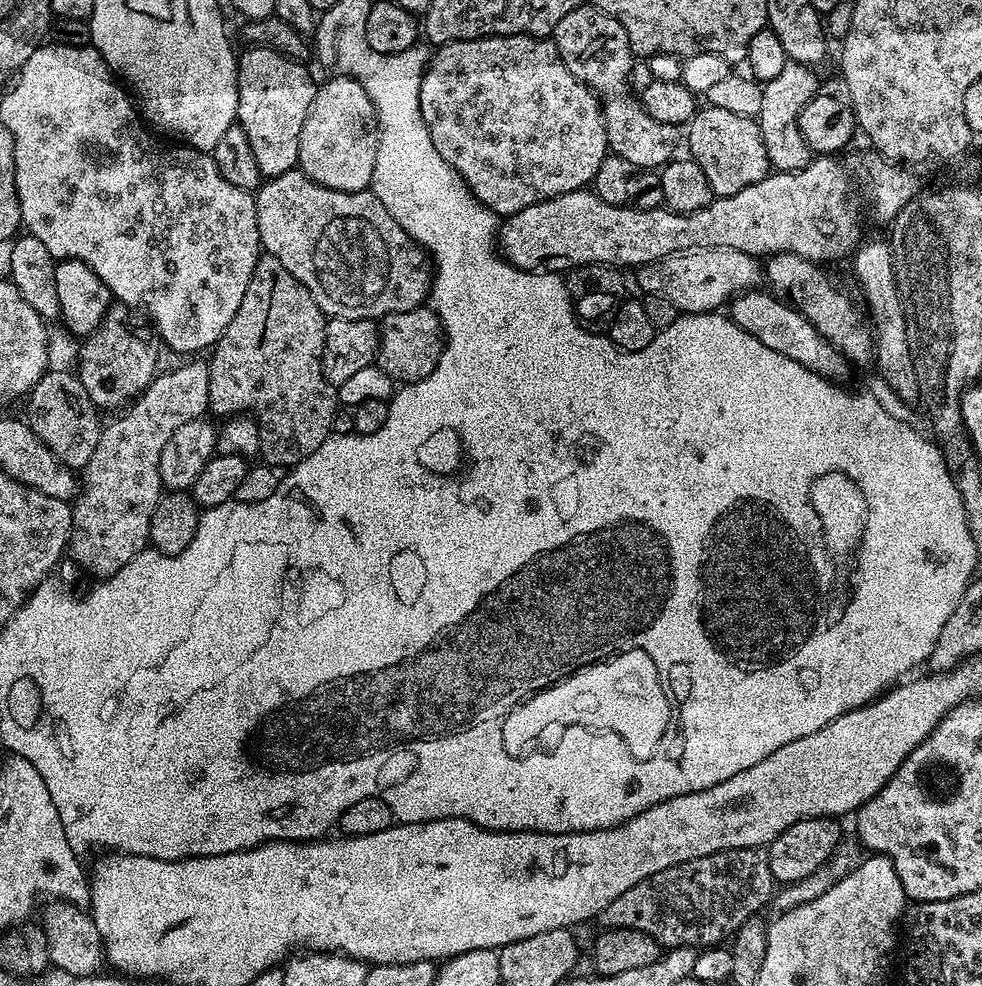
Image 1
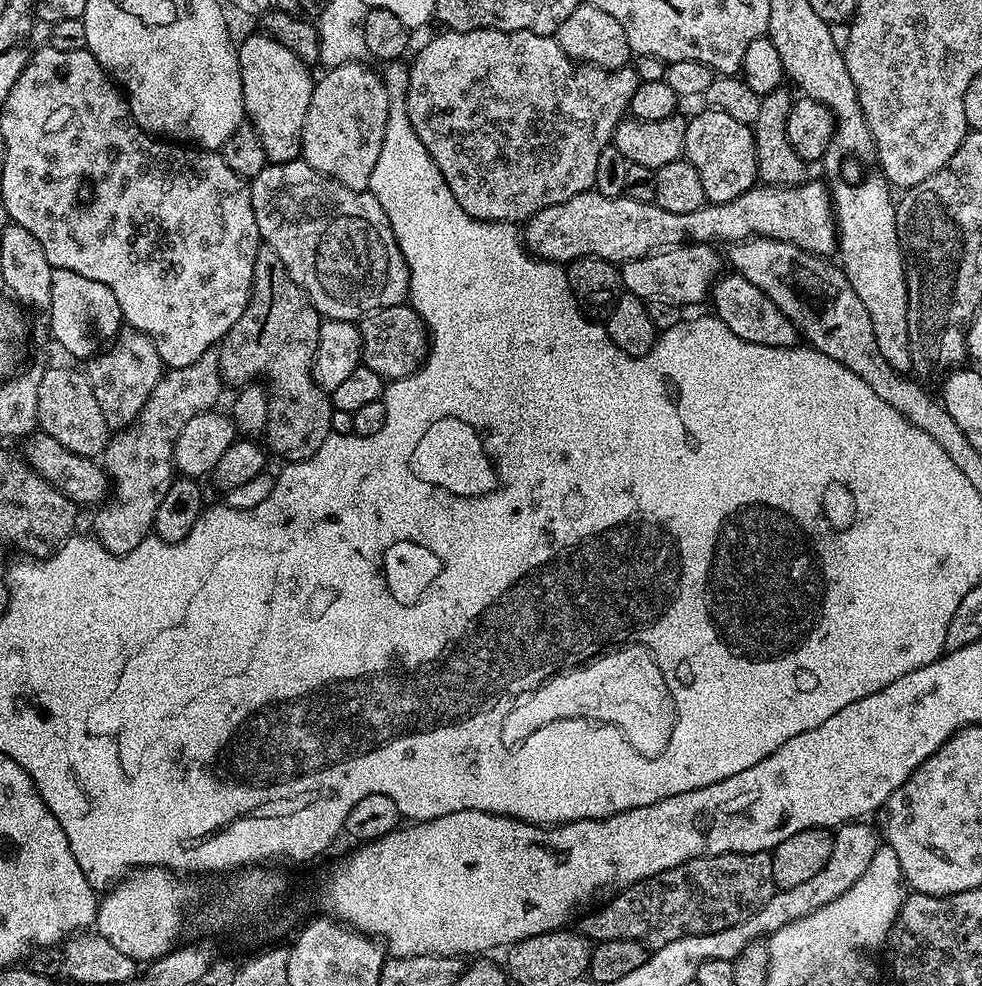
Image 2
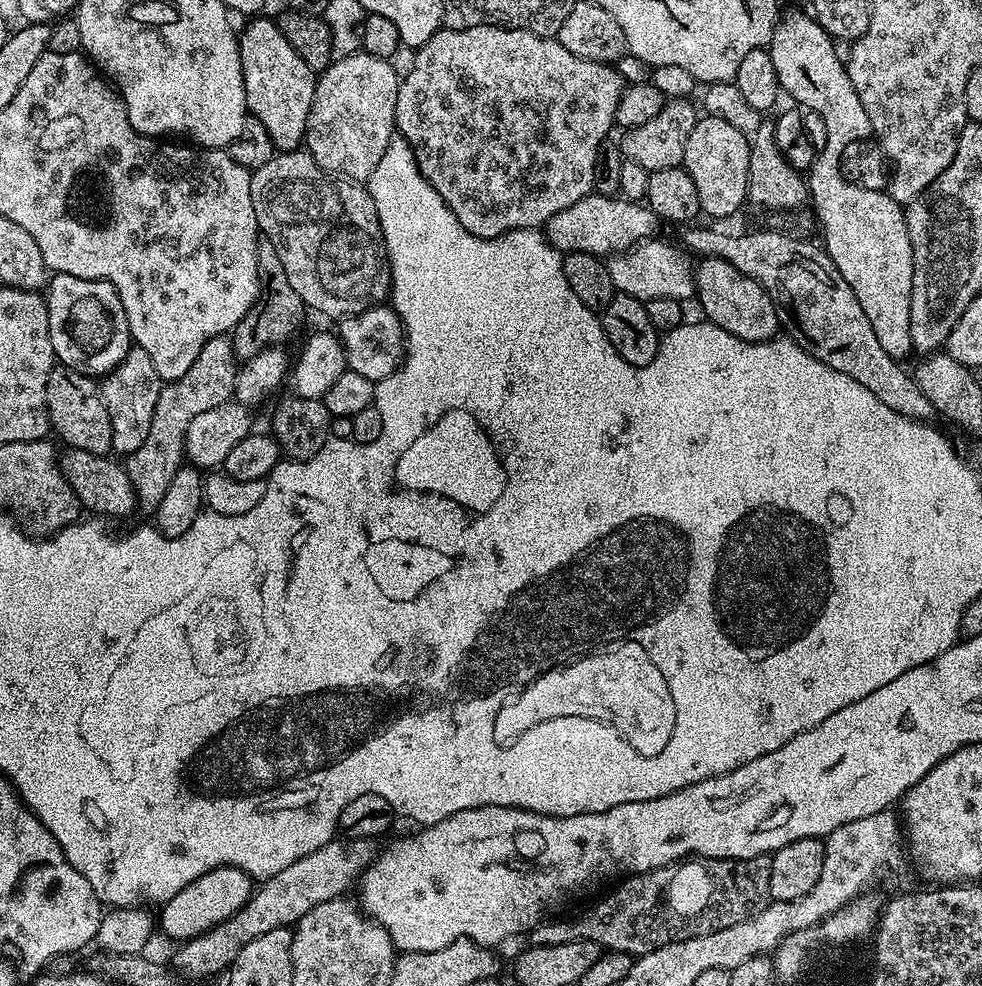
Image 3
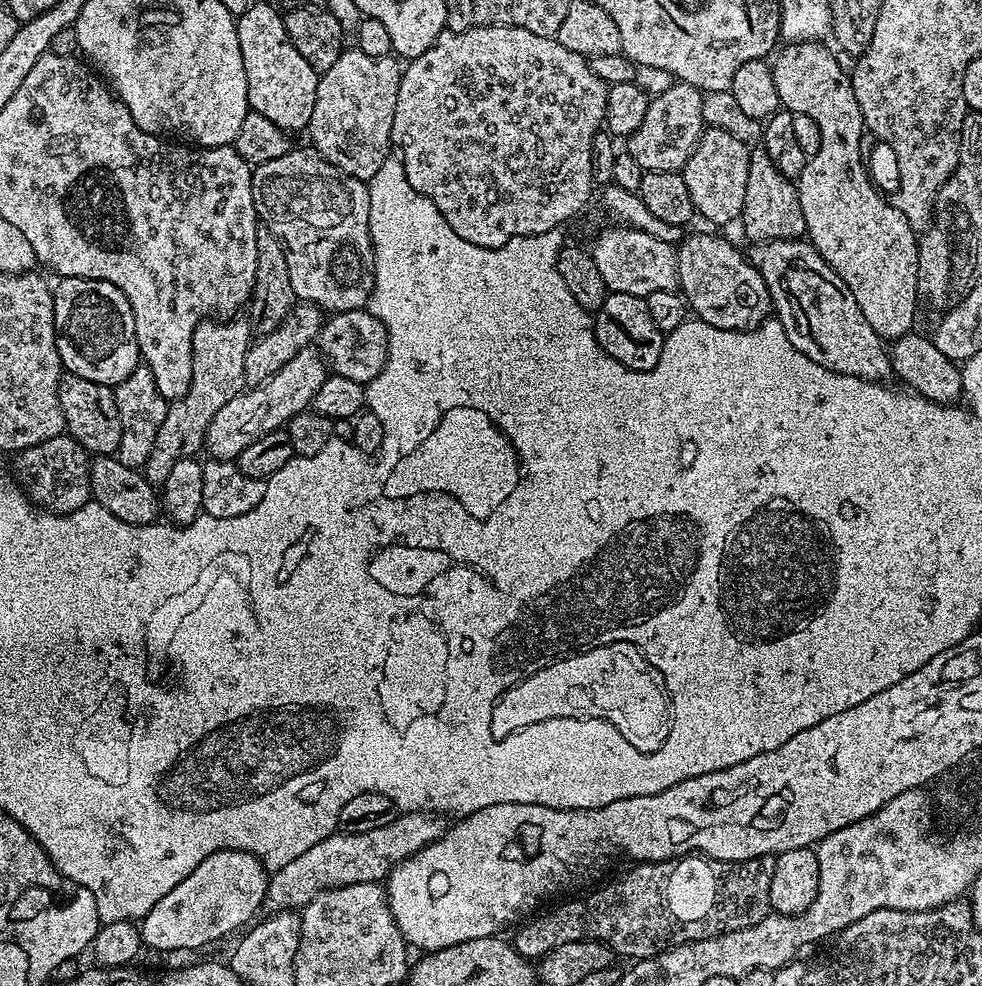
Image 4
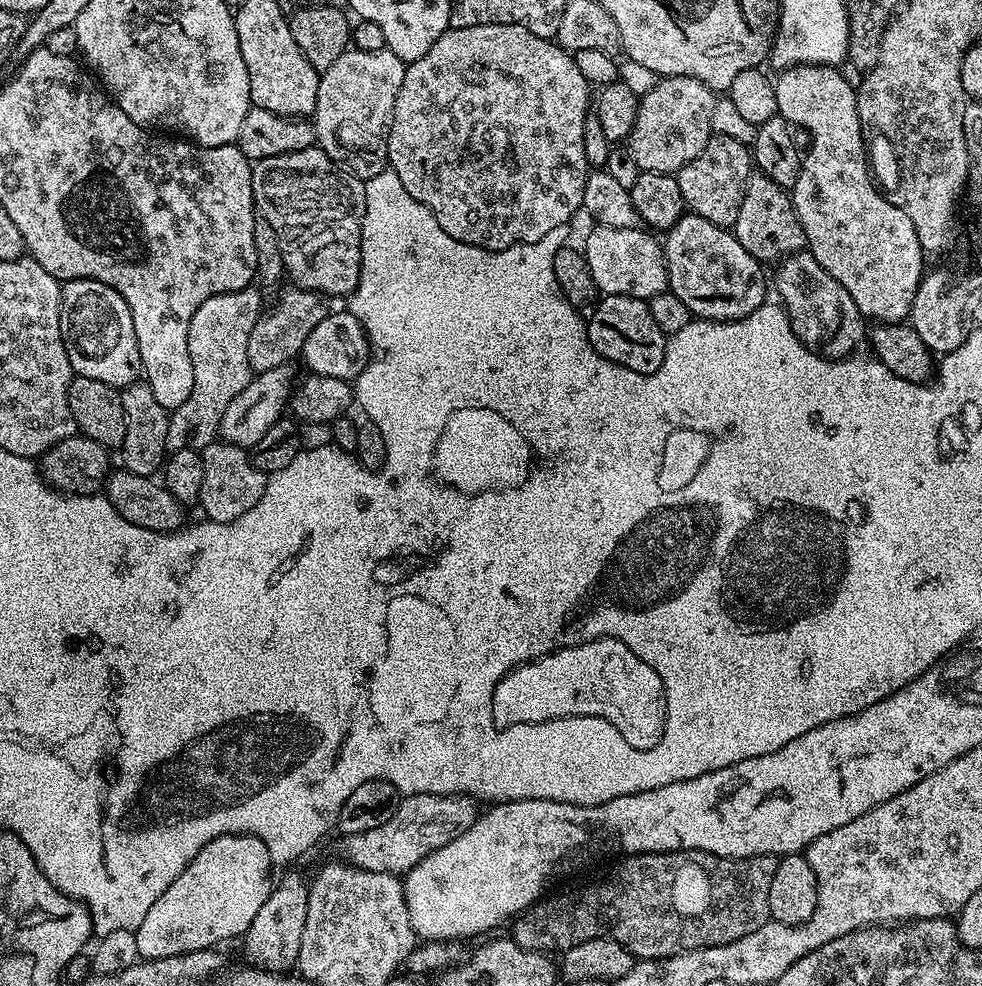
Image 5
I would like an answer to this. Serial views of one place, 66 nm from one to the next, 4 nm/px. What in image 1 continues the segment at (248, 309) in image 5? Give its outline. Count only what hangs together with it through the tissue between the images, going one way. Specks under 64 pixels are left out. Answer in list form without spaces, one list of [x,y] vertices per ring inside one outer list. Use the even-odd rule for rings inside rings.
[[[200,358],[193,364],[184,364],[181,368],[161,371],[150,382],[150,386],[127,405],[126,411],[113,424],[105,423],[100,430],[98,446],[90,454],[90,462],[82,470],[82,483],[79,485],[76,499],[72,504],[72,539],[70,556],[77,560],[96,578],[112,576],[126,562],[137,559],[140,553],[149,547],[150,522],[156,513],[156,507],[162,495],[158,462],[162,446],[170,442],[174,430],[191,420],[201,419],[209,411],[210,374],[207,363]]]

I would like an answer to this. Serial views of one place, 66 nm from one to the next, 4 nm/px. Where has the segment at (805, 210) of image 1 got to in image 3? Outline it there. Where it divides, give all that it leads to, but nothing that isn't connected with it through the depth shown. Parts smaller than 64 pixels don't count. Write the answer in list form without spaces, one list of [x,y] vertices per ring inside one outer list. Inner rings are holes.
[[[589,194],[574,206],[566,206],[554,218],[550,218],[546,225],[546,235],[553,248],[562,254],[581,252],[594,254],[601,258],[611,258],[617,252],[625,252],[644,240],[651,240],[657,235],[656,224],[658,218],[647,203],[617,198],[616,196],[602,196]]]

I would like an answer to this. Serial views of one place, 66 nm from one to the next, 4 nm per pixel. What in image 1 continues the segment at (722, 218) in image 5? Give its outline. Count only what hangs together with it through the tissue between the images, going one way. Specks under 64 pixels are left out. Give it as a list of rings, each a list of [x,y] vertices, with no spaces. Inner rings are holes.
[[[704,106],[686,125],[688,131],[688,148],[691,159],[702,166],[706,178],[712,187],[713,197],[738,194],[738,190],[746,190],[754,182],[762,182],[764,176],[769,175],[770,165],[766,158],[766,146],[762,146],[762,134],[760,125],[753,117],[734,114],[733,111]]]

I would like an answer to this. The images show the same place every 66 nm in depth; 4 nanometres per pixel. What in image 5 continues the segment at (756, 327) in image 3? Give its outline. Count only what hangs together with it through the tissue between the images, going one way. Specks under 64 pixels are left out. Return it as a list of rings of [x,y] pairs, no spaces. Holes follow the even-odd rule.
[[[685,214],[676,225],[667,229],[665,236],[668,237],[663,237],[662,247],[668,271],[668,291],[682,298],[682,303],[691,310],[693,317],[701,320],[741,320],[765,304],[761,261],[754,259],[746,246],[738,242],[735,231],[706,222],[706,218],[701,216]]]

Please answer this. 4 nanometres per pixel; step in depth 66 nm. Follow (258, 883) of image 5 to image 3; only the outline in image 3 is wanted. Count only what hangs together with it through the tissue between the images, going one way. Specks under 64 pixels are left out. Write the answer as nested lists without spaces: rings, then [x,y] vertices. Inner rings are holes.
[[[220,867],[208,871],[179,891],[174,898],[161,907],[158,924],[177,940],[192,939],[207,929],[220,924],[234,915],[252,896],[254,884],[244,871],[234,867]]]

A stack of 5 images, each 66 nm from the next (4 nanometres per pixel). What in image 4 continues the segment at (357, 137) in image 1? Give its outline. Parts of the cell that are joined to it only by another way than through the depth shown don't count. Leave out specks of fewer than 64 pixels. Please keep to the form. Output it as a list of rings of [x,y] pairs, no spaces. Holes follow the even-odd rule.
[[[345,50],[338,62],[334,62],[334,66],[330,66],[330,70],[319,73],[320,81],[318,82],[318,94],[314,98],[314,110],[310,114],[310,122],[306,129],[306,136],[309,136],[311,147],[316,149],[318,154],[322,154],[322,158],[326,158],[326,162],[332,167],[337,168],[339,172],[344,172],[347,176],[353,176],[365,182],[372,180],[374,174],[378,174],[378,166],[382,166],[384,160],[389,159],[390,145],[392,144],[392,127],[394,126],[394,114],[396,113],[396,103],[398,102],[398,86],[400,85],[401,65],[393,59],[391,55],[382,58],[370,58],[370,54],[362,54],[359,50]]]

